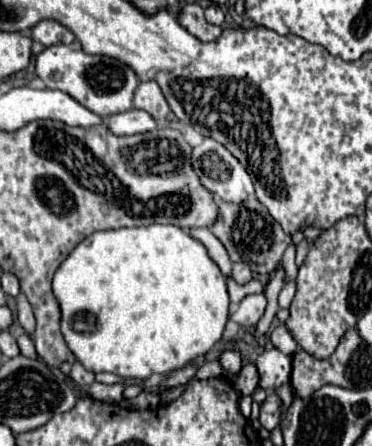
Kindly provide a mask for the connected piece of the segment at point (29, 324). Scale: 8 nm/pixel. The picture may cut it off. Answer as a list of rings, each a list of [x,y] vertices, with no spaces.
[[[19,292],[19,296],[17,296],[17,312],[19,312],[19,324],[25,328],[27,334],[33,334],[35,316],[33,316],[31,304],[29,304],[29,300],[27,300],[27,296],[23,292]]]

